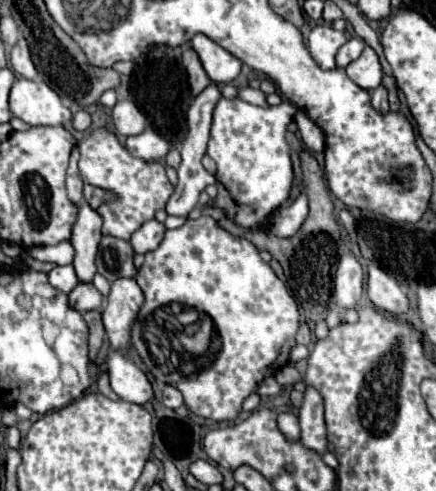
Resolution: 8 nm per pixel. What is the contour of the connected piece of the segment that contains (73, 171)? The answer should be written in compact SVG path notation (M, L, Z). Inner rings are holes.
M74 149L72 157L70 157L70 165L68 165L68 175L66 175L66 189L68 189L68 199L74 205L80 205L82 201L82 177L78 171L78 149Z

